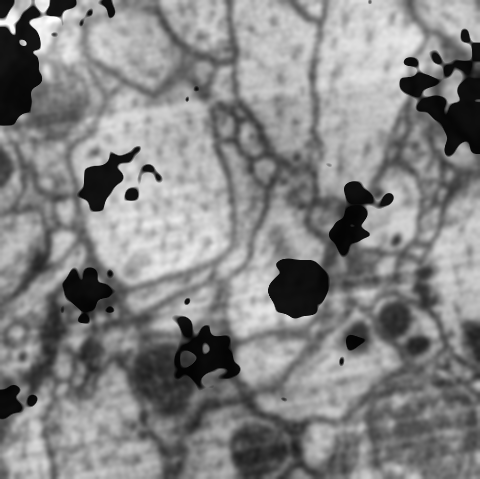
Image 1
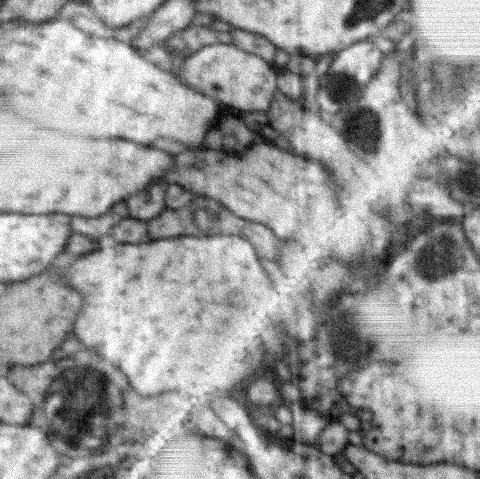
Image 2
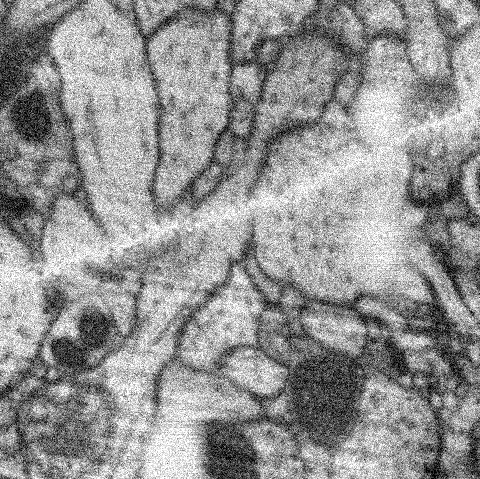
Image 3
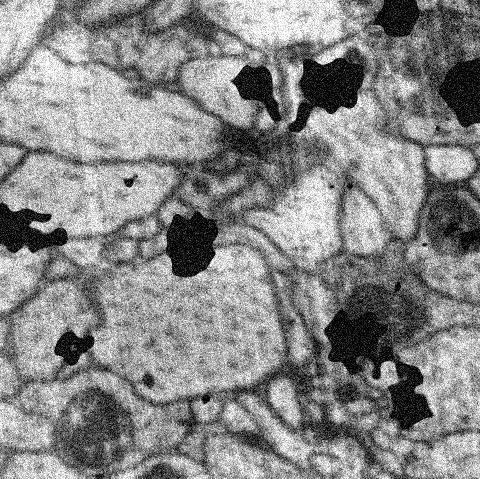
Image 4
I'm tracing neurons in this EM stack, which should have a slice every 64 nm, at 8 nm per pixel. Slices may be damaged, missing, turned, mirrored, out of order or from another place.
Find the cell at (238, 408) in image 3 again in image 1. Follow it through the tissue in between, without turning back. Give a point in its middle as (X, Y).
(329, 382)

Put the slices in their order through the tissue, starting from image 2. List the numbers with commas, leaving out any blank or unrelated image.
2, 1, 4, 3

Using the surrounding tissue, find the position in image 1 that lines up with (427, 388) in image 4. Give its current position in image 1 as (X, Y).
(97, 432)

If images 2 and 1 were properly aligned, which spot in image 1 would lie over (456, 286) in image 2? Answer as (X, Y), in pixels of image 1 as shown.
(228, 467)

